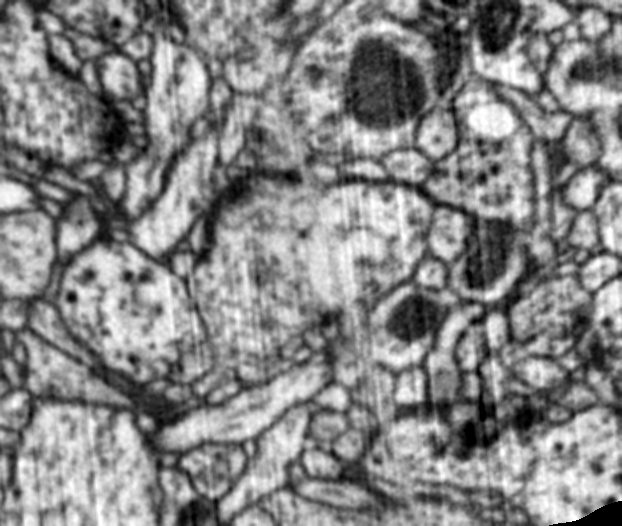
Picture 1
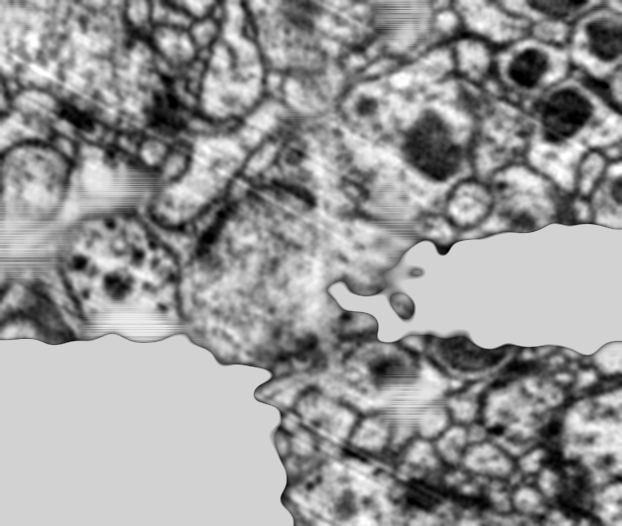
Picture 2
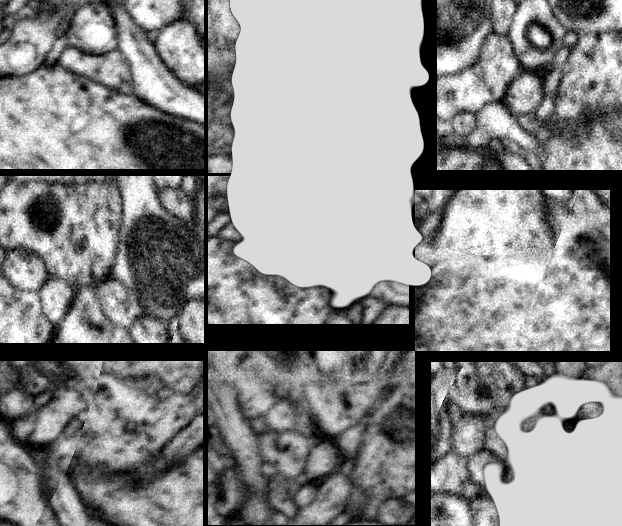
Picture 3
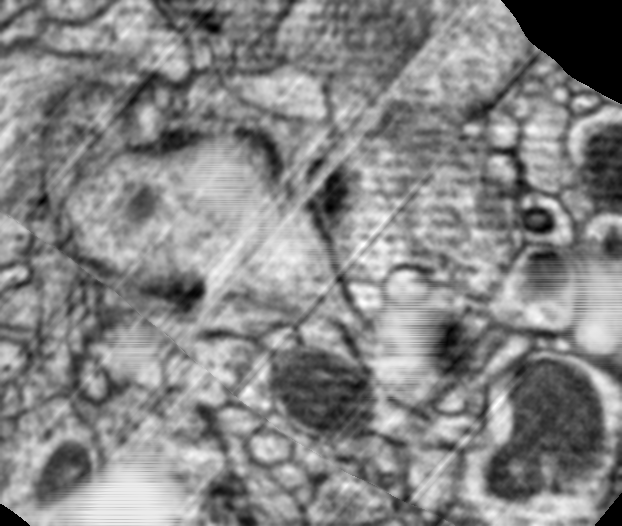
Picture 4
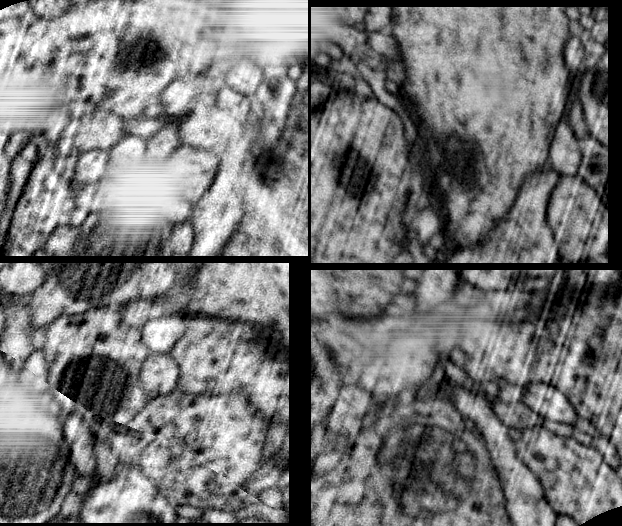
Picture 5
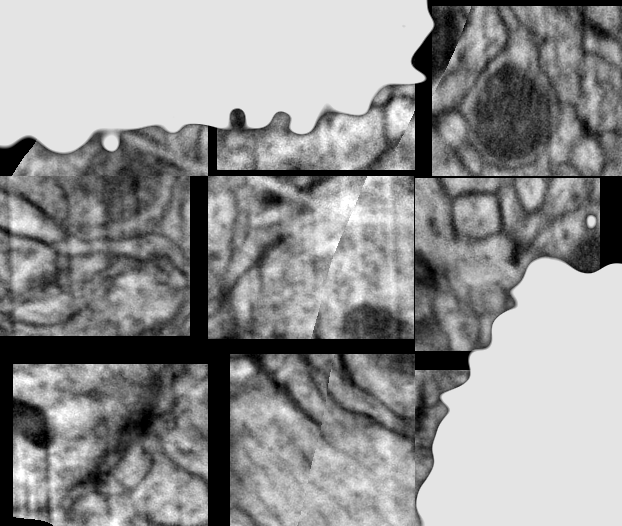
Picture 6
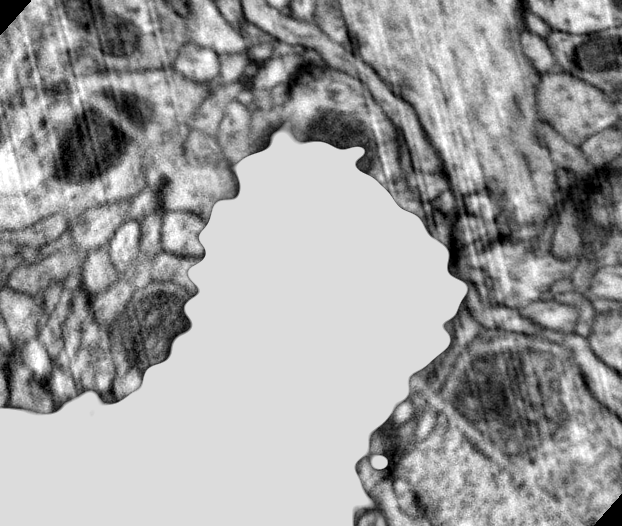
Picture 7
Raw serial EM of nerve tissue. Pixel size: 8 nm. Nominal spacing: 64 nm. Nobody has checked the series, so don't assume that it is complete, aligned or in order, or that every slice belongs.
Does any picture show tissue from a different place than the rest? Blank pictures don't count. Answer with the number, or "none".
none

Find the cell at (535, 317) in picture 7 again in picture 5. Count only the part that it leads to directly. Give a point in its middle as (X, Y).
(519, 416)

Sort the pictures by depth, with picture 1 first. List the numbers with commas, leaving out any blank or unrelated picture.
1, 2, 3, 4, 5, 6, 7

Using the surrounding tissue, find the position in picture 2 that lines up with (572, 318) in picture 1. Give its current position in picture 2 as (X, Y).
(541, 422)

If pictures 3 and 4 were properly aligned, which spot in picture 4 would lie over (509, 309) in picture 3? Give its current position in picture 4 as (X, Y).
(207, 226)

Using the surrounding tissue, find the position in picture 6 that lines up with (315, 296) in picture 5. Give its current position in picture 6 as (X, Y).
(321, 230)

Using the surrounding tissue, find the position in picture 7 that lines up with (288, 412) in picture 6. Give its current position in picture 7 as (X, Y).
(447, 147)

